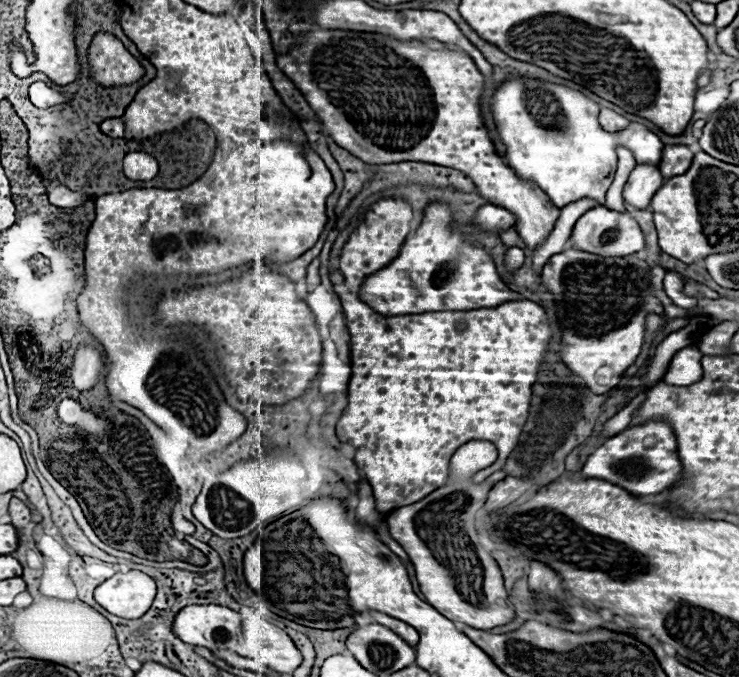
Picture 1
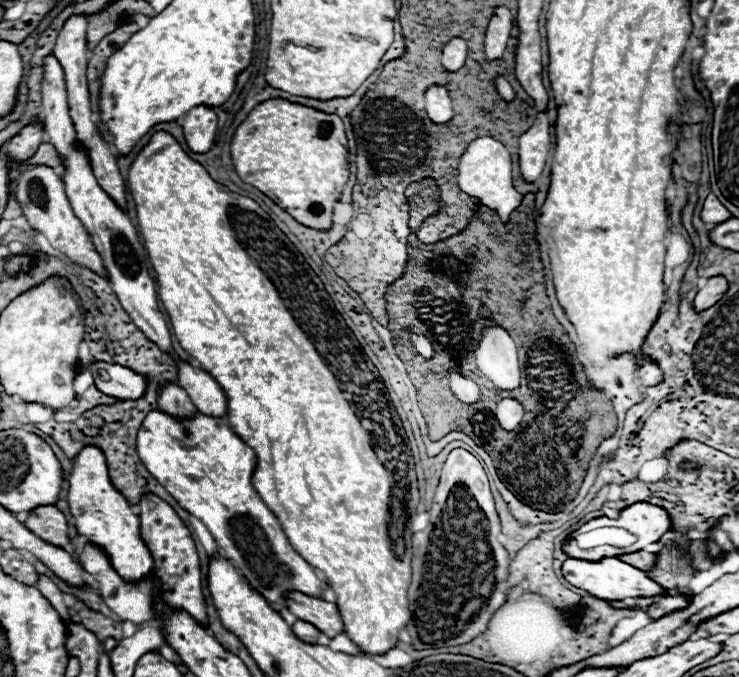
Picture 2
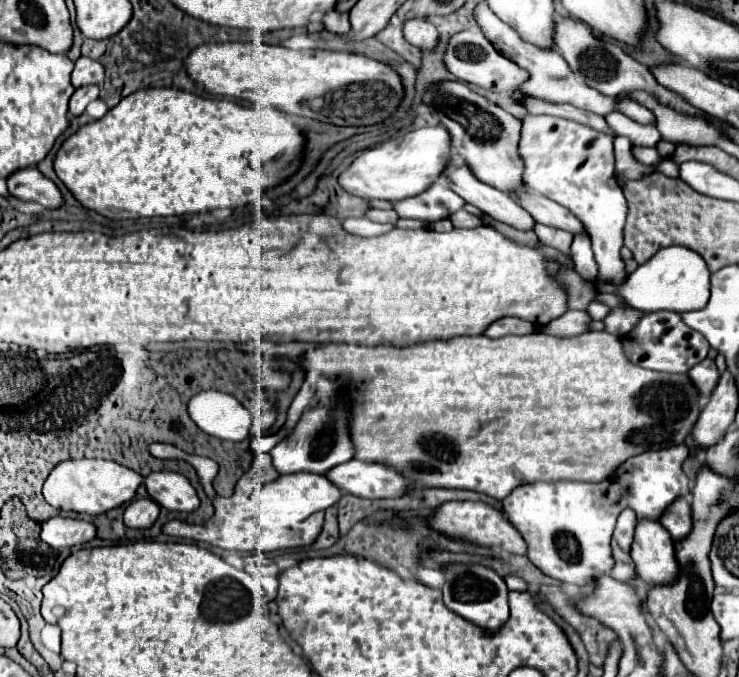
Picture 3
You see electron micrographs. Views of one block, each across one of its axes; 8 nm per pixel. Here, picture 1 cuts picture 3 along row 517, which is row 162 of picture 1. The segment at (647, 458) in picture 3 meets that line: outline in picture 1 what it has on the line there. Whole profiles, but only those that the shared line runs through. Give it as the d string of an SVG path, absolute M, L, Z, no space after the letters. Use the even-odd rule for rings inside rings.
M512 76L496 86L496 90L488 98L488 102L490 102L494 122L496 122L496 132L502 140L502 144L506 146L508 166L518 174L520 180L534 182L538 188L542 188L550 196L550 200L560 208L570 202L576 202L580 198L586 198L586 196L596 198L600 204L604 202L606 190L610 188L616 166L618 166L618 156L616 156L618 146L632 150L638 164L658 166L662 160L664 144L644 124L632 122L630 126L626 126L620 132L606 132L606 130L602 130L602 126L598 122L600 106L594 100L590 100L588 96L584 96L582 92L572 90L568 86L552 84L546 80L538 80L538 78Z

